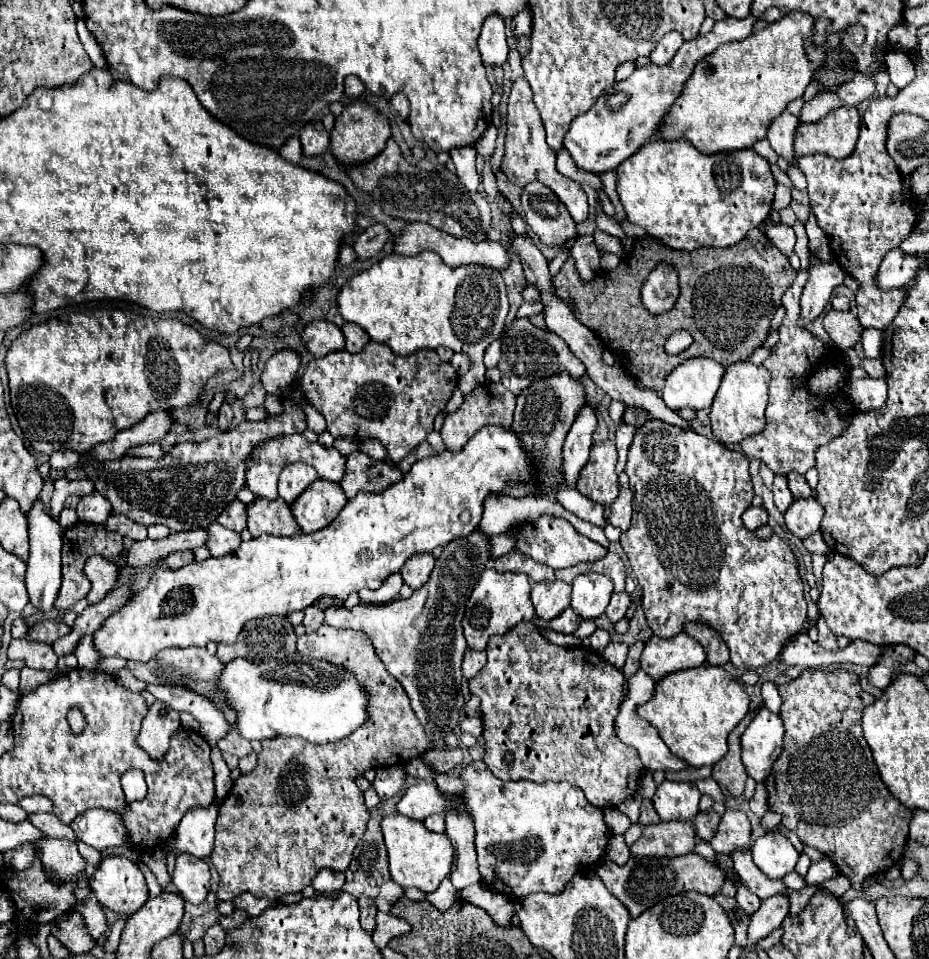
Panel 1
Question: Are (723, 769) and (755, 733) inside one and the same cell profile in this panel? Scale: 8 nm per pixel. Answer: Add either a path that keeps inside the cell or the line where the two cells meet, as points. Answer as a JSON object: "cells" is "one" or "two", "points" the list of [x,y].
{"cells":"two","points":[[749,777],[742,758],[741,737],[761,709]]}

